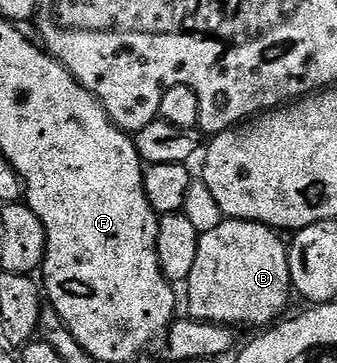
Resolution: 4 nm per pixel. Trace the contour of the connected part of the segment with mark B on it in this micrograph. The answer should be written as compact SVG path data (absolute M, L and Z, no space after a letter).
M226 219L218 227L214 227L214 231L201 233L200 242L198 243L198 256L194 258L194 267L190 271L186 282L186 288L188 288L188 309L192 312L189 314L197 321L209 321L215 325L227 325L229 327L241 327L240 325L271 326L281 316L279 313L287 307L288 296L293 296L294 293L292 280L290 279L290 267L286 260L288 256L288 245L285 242L280 242L280 237L281 234L269 226L260 225L256 221L237 221L235 219Z

